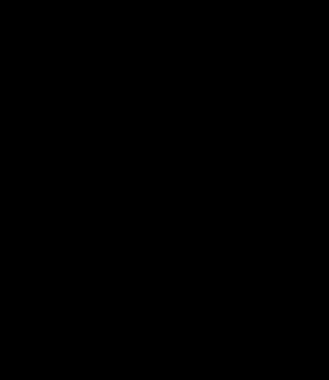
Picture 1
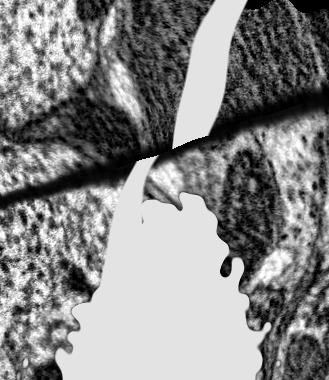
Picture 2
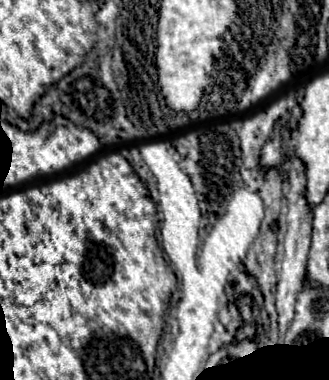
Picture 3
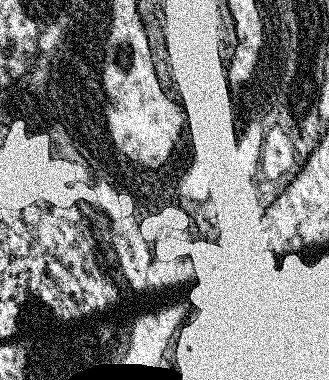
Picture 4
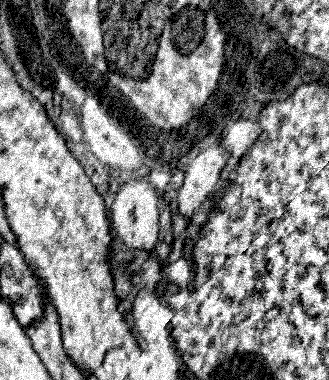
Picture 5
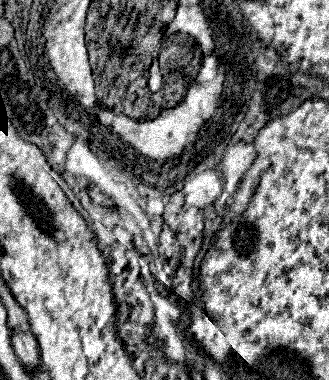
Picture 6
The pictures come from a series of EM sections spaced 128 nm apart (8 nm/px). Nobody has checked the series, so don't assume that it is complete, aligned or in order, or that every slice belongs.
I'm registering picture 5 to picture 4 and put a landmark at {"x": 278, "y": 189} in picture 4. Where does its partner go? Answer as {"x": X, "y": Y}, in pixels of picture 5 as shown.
{"x": 74, "y": 151}

